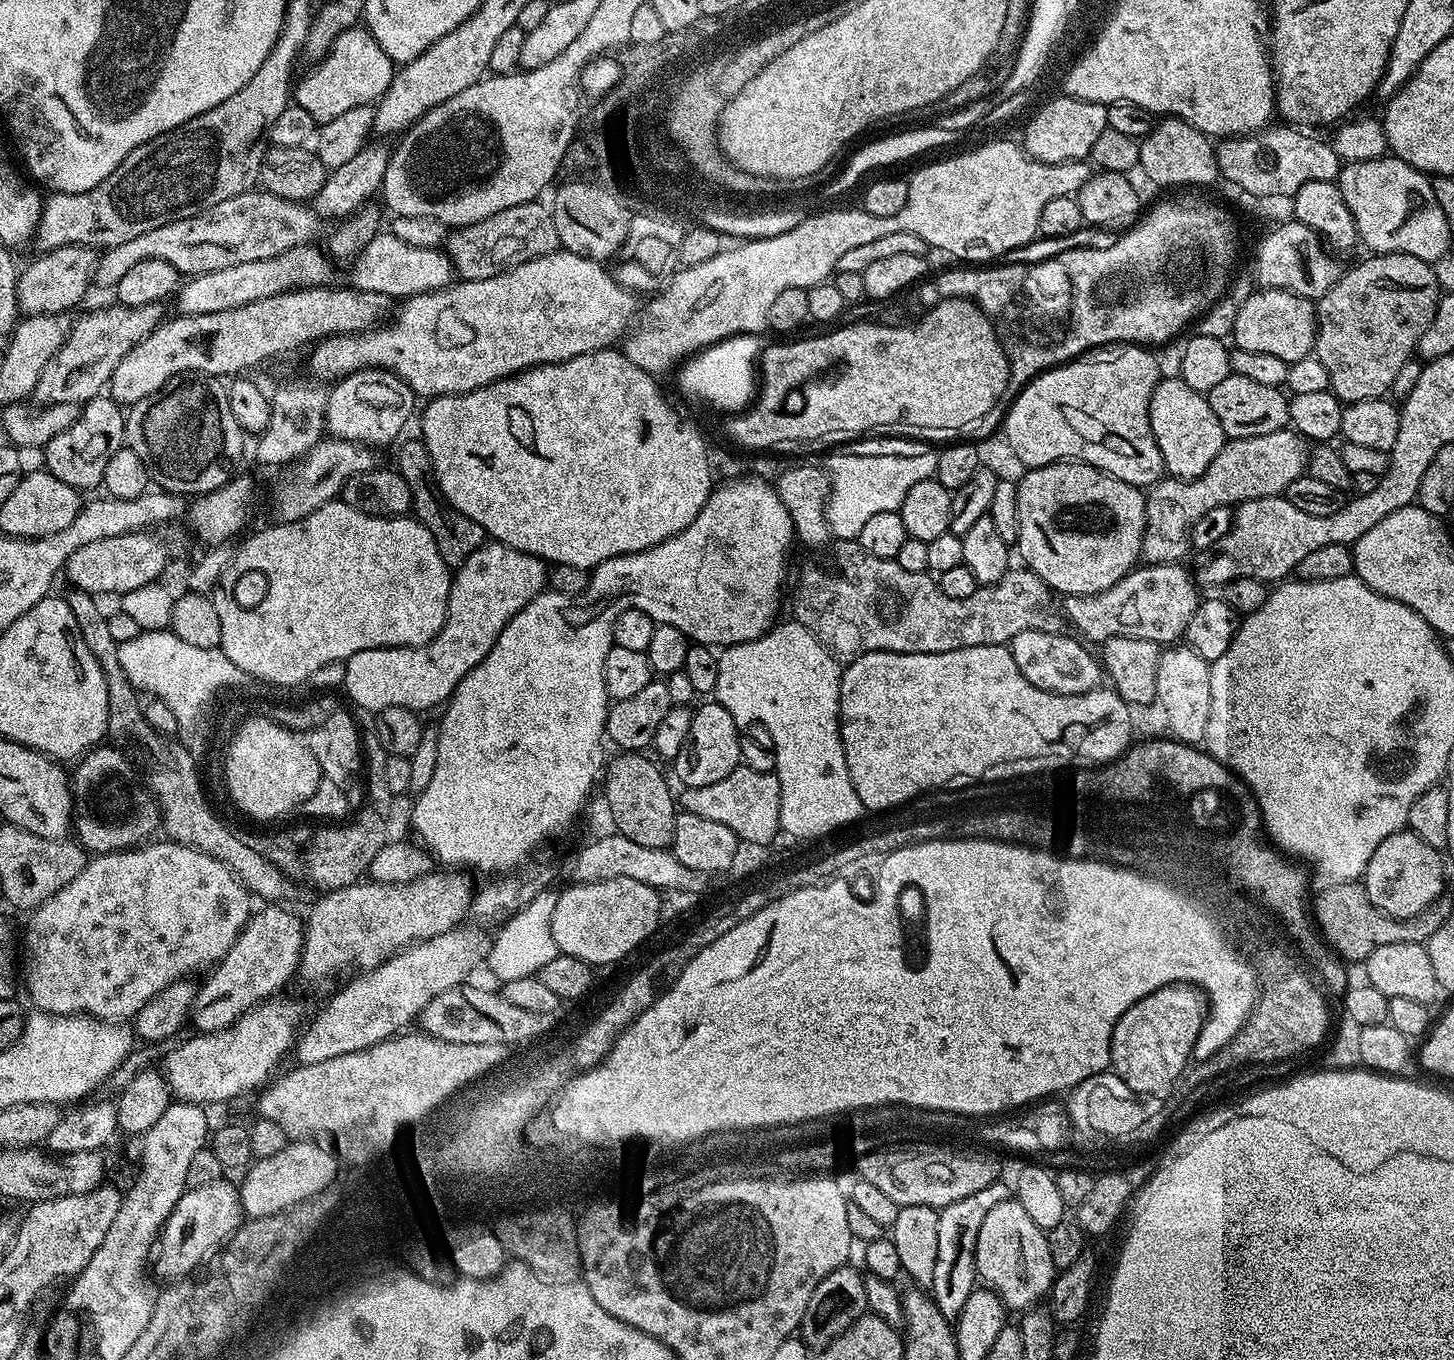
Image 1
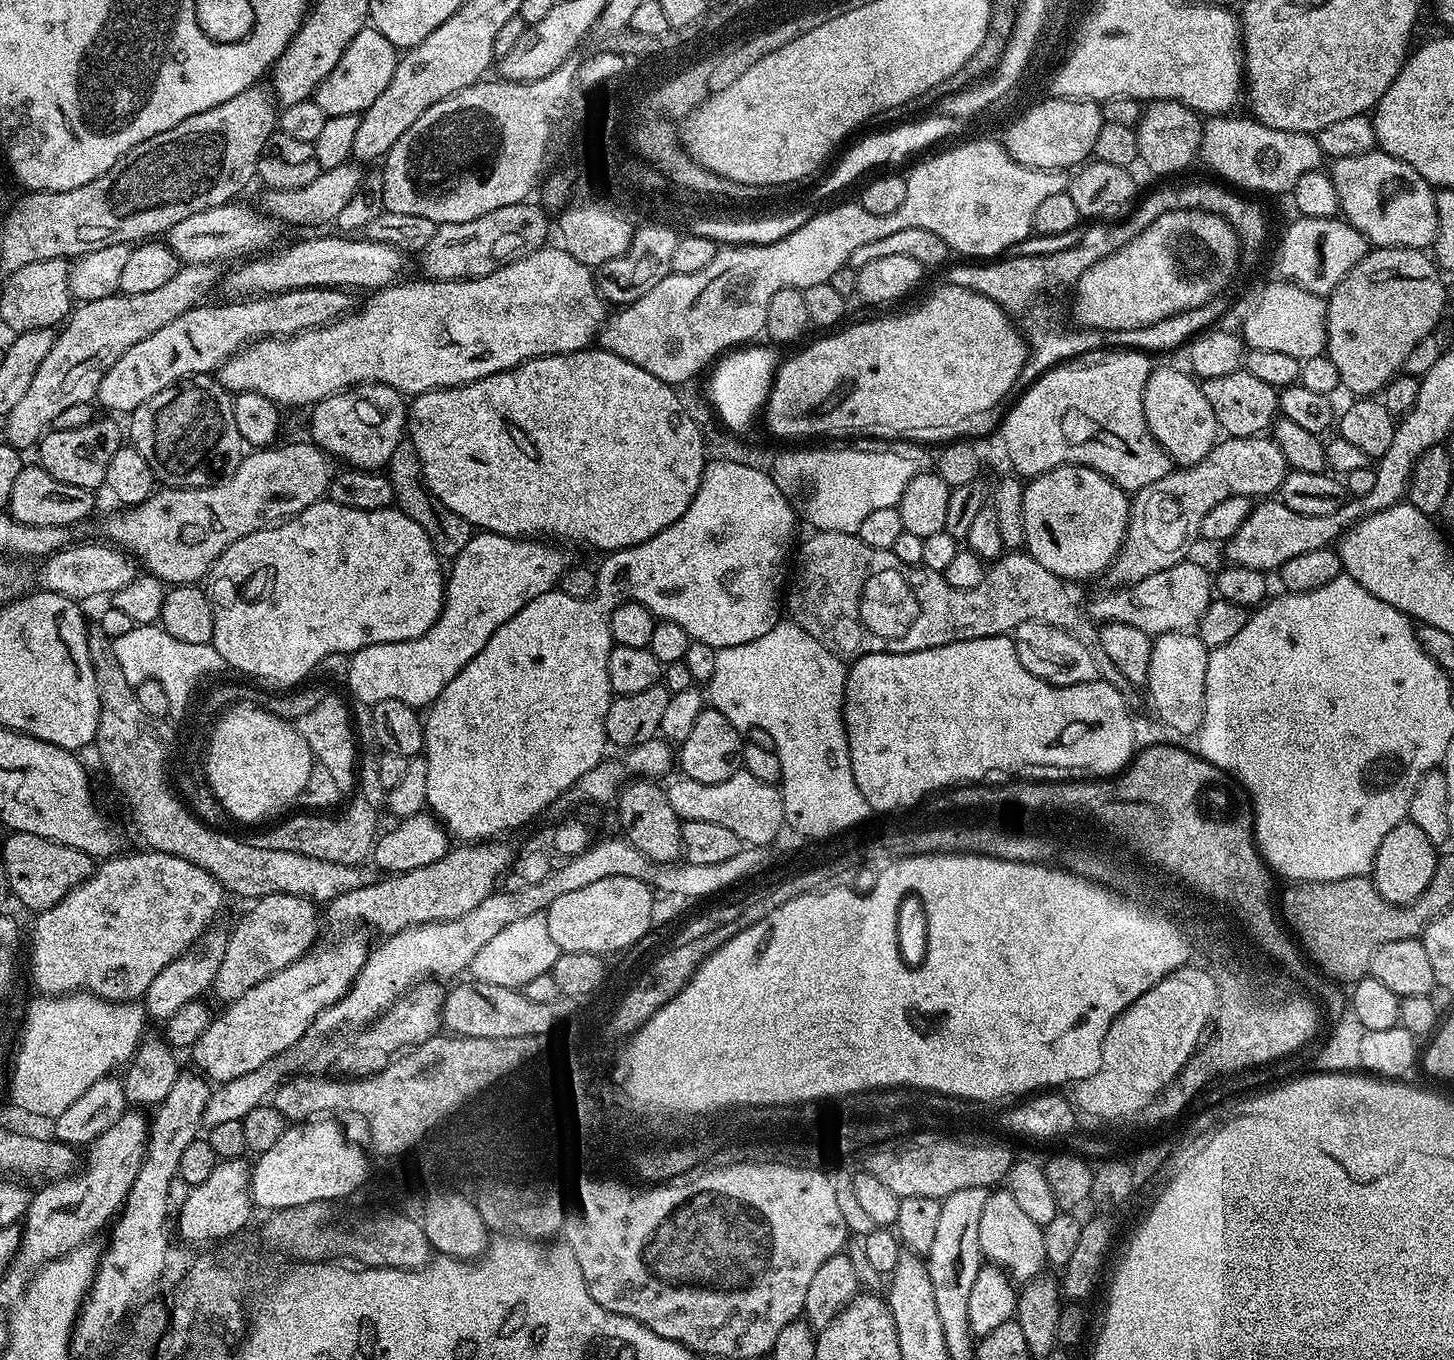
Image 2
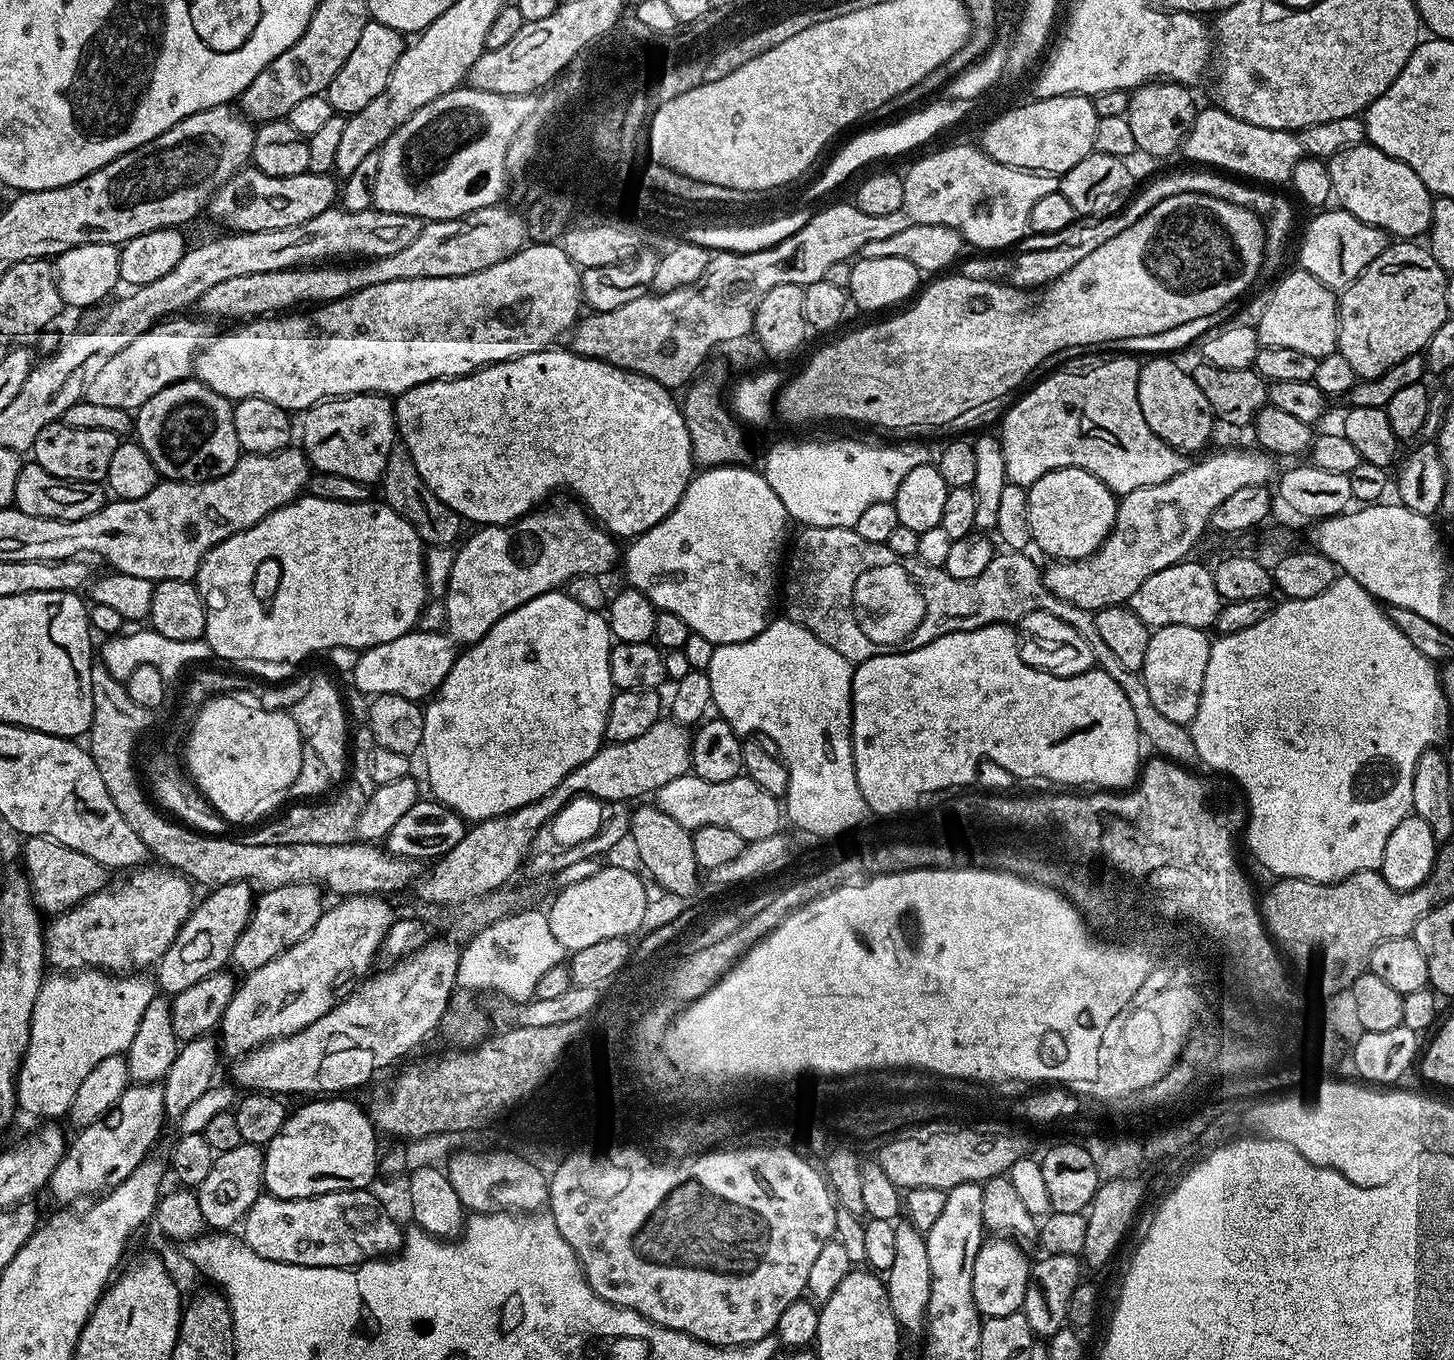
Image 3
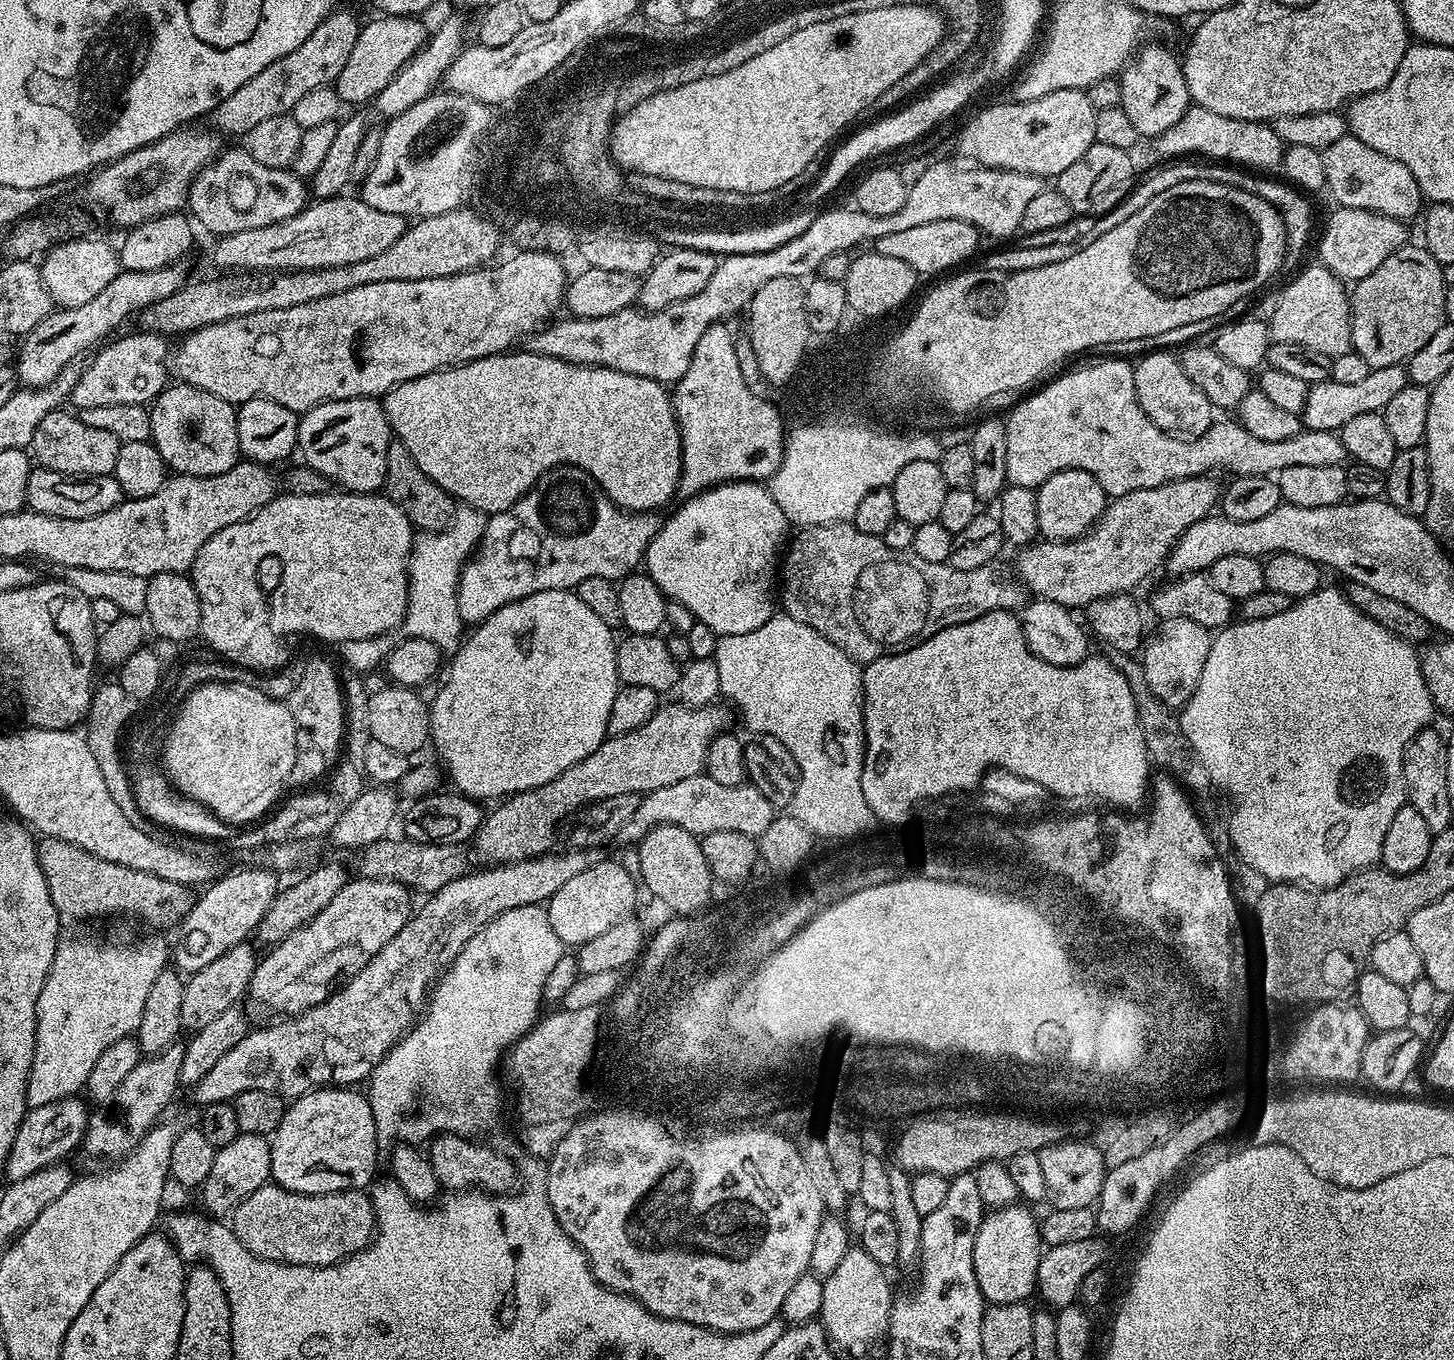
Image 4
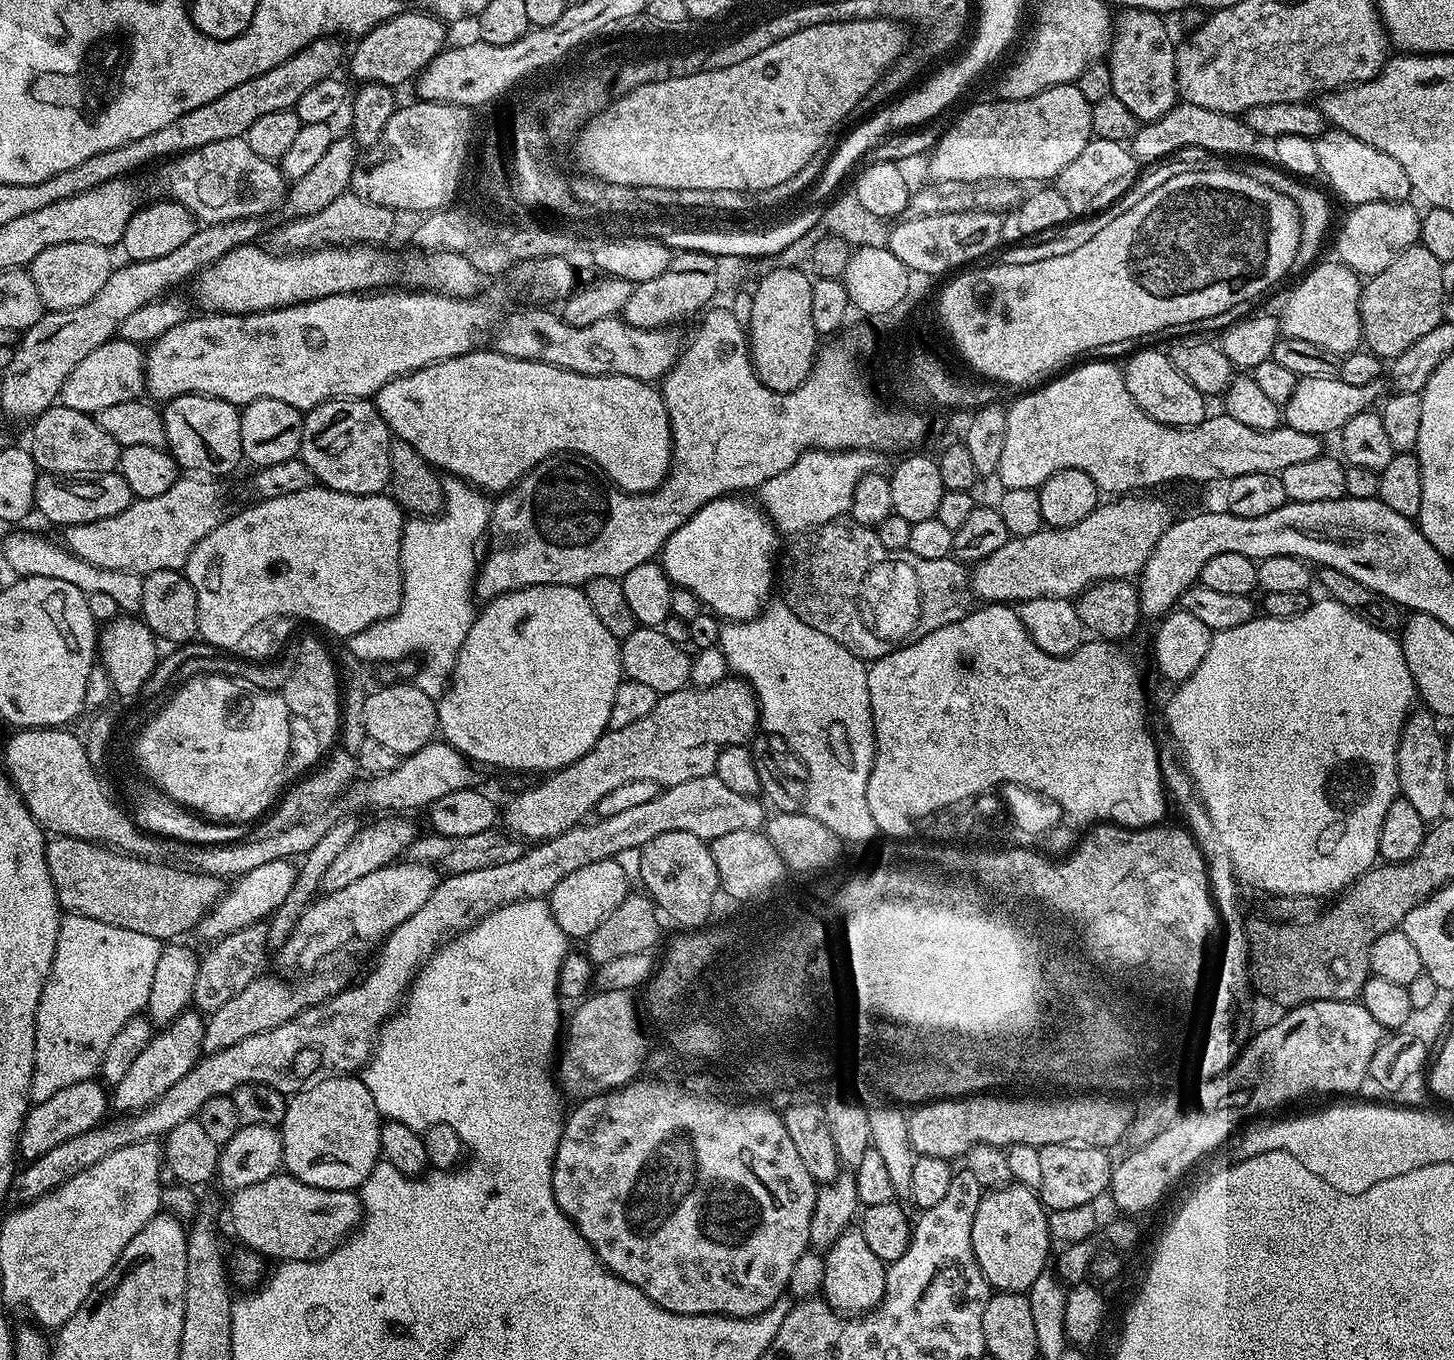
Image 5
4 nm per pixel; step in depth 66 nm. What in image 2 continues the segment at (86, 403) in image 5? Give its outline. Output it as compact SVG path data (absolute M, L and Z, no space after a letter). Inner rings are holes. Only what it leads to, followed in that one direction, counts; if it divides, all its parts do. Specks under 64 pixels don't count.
M295 288L289 292L260 294L255 298L245 299L248 300L245 304L201 303L186 314L174 318L174 322L162 326L162 330L150 334L150 338L134 342L134 346L130 346L130 350L126 350L126 354L122 354L122 358L118 358L118 362L114 362L110 370L106 370L96 391L96 400L112 412L130 414L138 406L142 406L142 402L154 398L154 394L166 390L178 380L197 374L215 373L220 365L254 340L296 336L299 332L308 332L312 328L321 328L332 320L339 320L341 316L353 311L352 296L351 291L342 288Z

